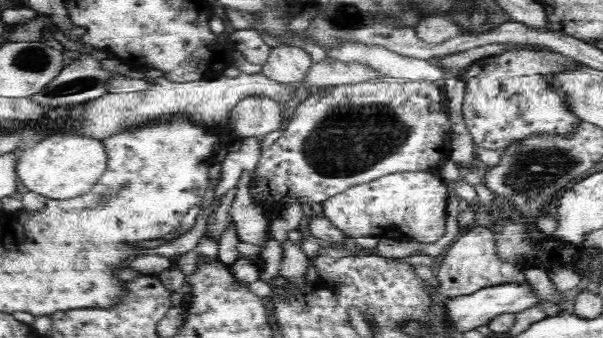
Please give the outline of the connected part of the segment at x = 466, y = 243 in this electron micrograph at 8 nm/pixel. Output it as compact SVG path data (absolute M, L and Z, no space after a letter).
M478 225L457 238L458 240L450 243L450 247L447 246L443 252L444 259L442 259L436 273L439 288L435 289L435 295L455 298L461 295L470 295L475 291L484 289L484 287L525 281L522 265L508 263L498 257L496 238L494 238L492 229Z

